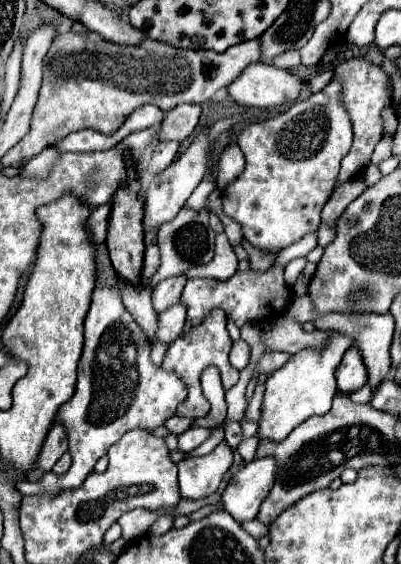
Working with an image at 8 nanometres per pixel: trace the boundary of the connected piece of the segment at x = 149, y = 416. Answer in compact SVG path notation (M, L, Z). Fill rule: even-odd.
M113 286L95 288L91 310L85 318L85 348L77 368L77 388L73 398L59 406L55 416L55 422L65 428L73 462L65 476L57 476L55 481L46 481L46 475L39 479L46 483L50 496L79 488L89 472L93 472L95 462L125 432L165 426L177 414L179 404L187 398L187 386L173 372L151 364L149 350L149 338L135 324L127 308L123 308L119 290Z

